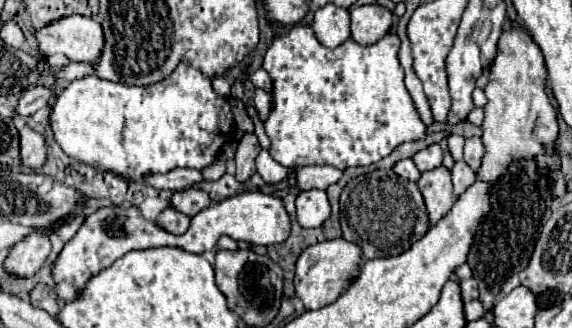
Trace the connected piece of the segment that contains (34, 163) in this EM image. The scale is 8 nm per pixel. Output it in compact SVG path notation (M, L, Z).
M23 125L19 129L19 141L21 141L21 151L19 151L21 165L29 167L29 169L39 169L47 157L45 139L31 127Z

